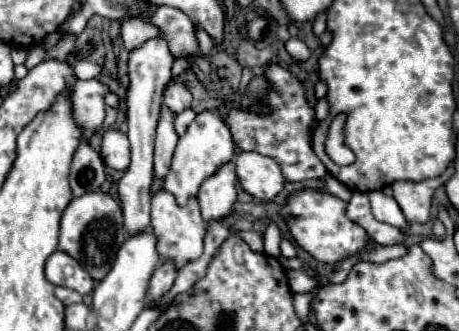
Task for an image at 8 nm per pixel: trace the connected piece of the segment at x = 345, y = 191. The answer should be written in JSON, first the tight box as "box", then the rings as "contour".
{"box":[325,173,352,202],"contour":[[[330,173],[325,177],[326,189],[332,195],[348,202],[352,196],[352,190],[347,188],[344,184],[338,182]]]}

